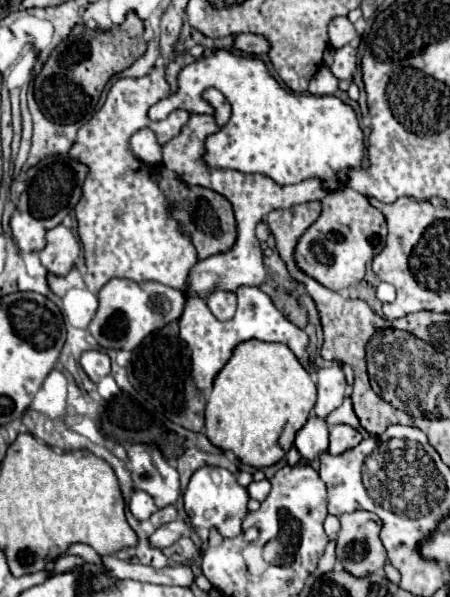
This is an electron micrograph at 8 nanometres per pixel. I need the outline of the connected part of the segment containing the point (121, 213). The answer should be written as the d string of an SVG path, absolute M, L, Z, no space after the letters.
M153 69L146 77L118 79L110 87L106 103L78 131L76 141L82 145L80 161L90 167L90 173L74 213L86 257L84 281L94 295L114 277L158 281L182 293L188 291L190 269L198 263L196 247L178 231L178 223L164 215L166 199L152 179L152 167L146 167L128 149L130 135L144 127L156 133L160 145L180 133L188 121L188 111L176 109L162 121L150 121L146 115L156 101L168 95L170 87L162 69Z

